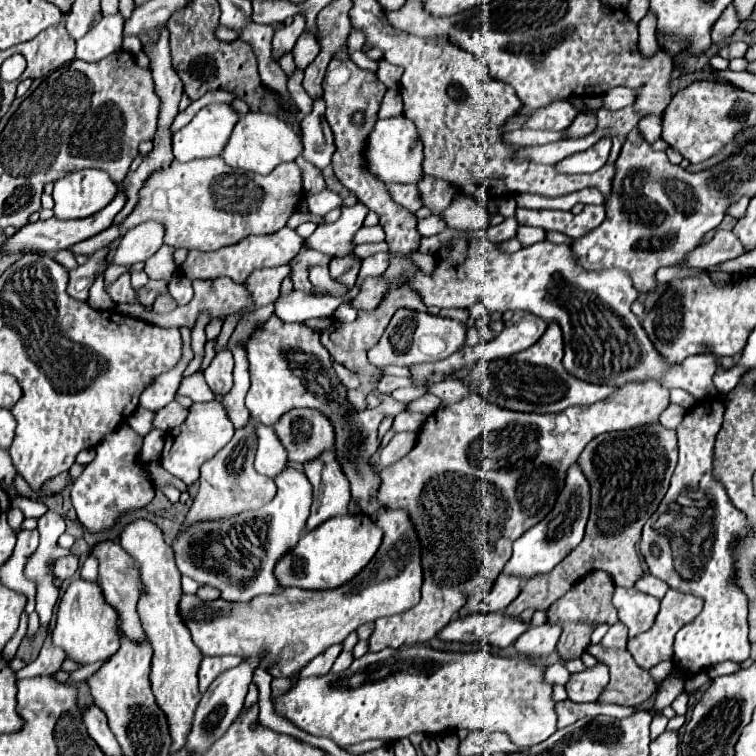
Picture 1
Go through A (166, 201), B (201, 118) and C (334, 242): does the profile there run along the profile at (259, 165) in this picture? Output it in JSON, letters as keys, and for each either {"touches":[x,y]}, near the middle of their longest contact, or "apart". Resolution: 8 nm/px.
{"A":{"touches":[253,171]},"B":{"touches":[229,135]},"C":"apart"}

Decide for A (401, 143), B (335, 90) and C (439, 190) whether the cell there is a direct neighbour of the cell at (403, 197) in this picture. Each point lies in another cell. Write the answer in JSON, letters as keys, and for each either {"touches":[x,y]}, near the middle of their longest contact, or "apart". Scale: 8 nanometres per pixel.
{"A":{"touches":[402,183]},"B":{"touches":[398,202]},"C":{"touches":[420,194]}}

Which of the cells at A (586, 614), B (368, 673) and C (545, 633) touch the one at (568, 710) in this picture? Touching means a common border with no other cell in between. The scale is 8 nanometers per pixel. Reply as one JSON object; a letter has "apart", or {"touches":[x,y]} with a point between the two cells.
{"A":"apart","B":{"touches":[556,714]},"C":"apart"}

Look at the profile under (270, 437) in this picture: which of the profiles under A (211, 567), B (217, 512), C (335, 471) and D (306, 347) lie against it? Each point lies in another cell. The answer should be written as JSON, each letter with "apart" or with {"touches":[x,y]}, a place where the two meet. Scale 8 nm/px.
{"A":{"touches":[281,471]},"B":{"touches":[255,455]},"C":"apart","D":{"touches":[263,424]}}

